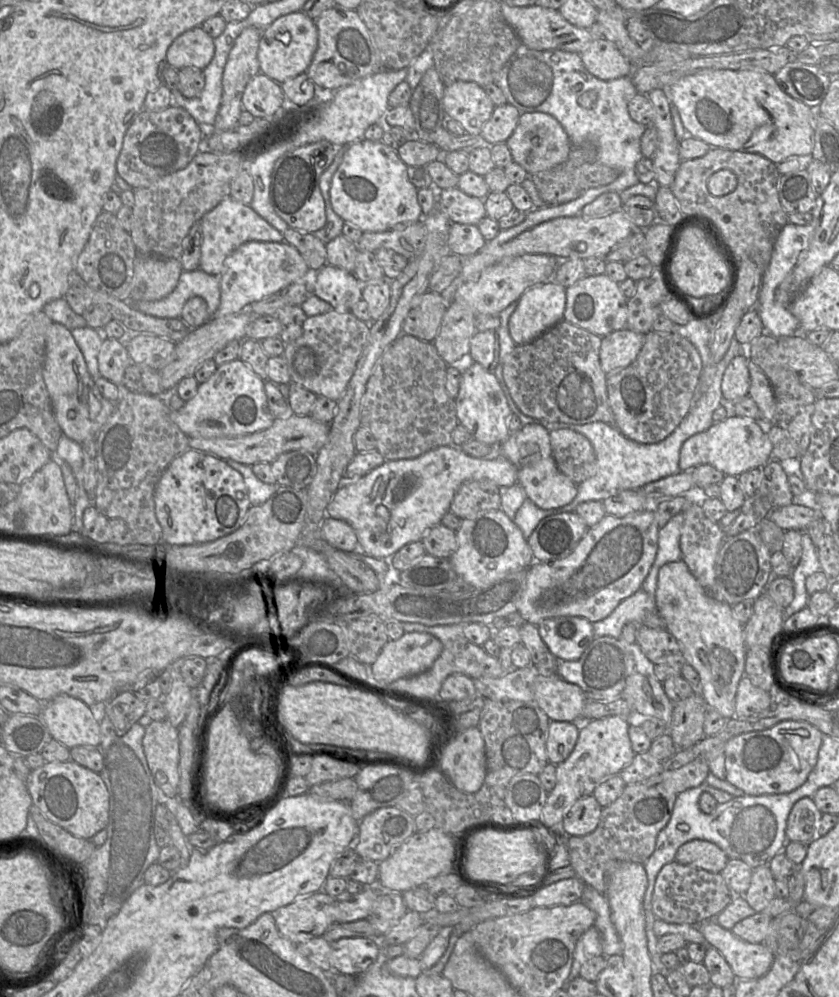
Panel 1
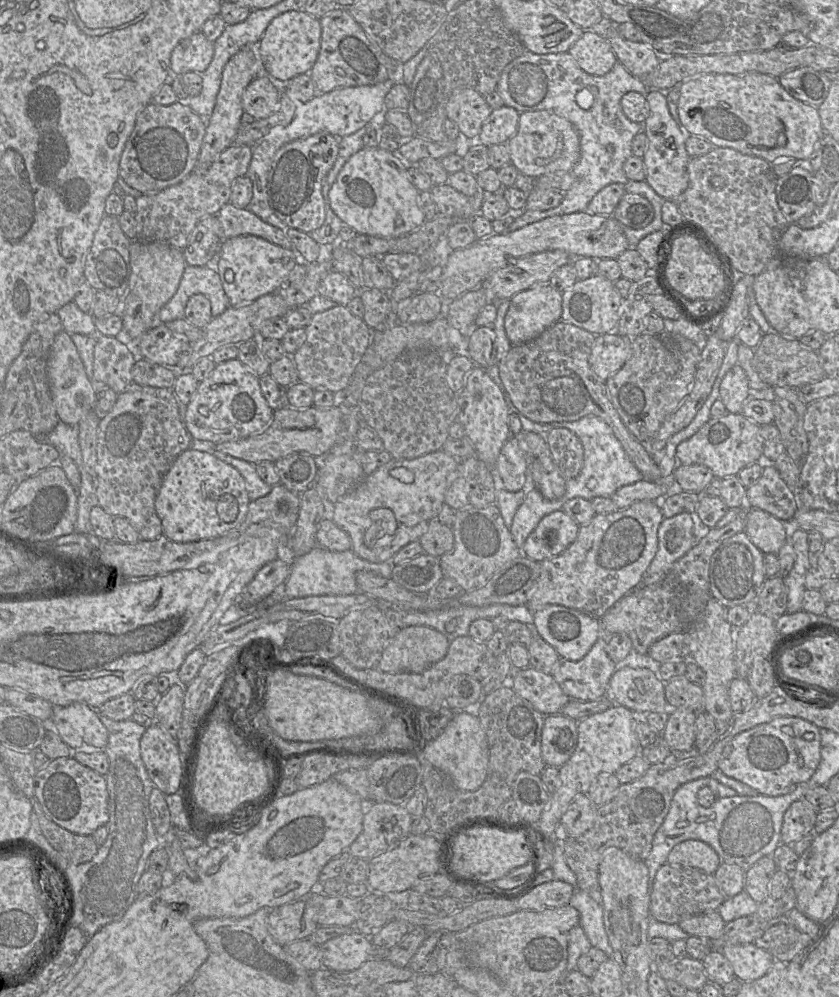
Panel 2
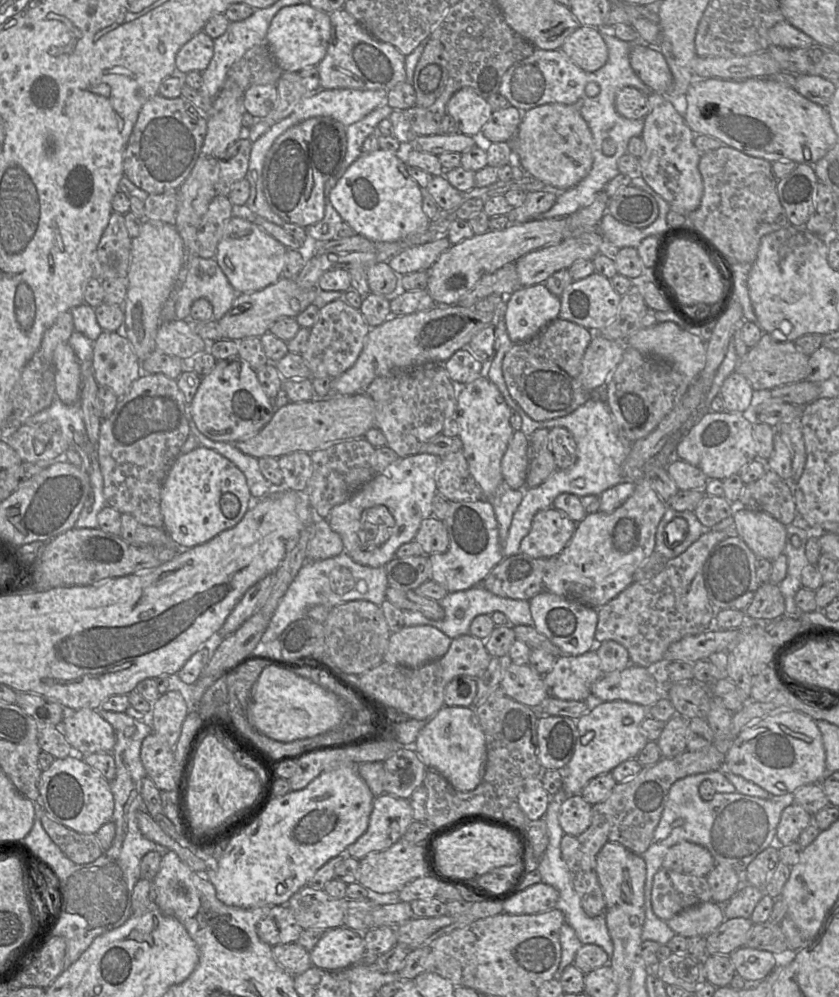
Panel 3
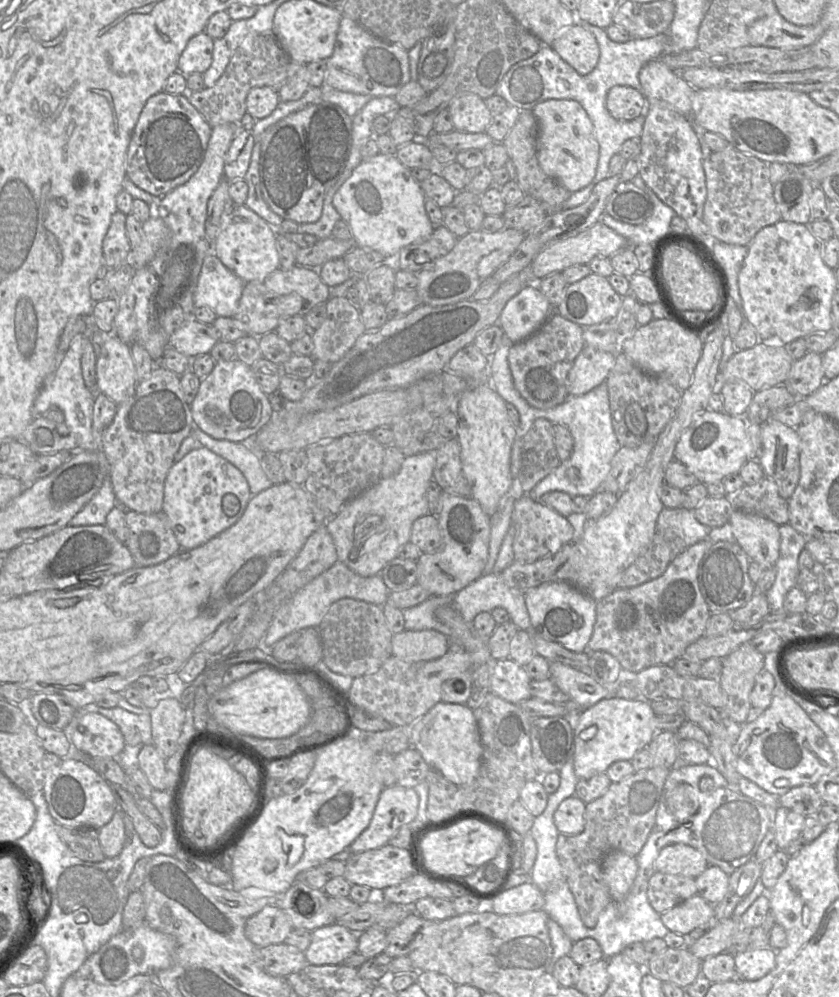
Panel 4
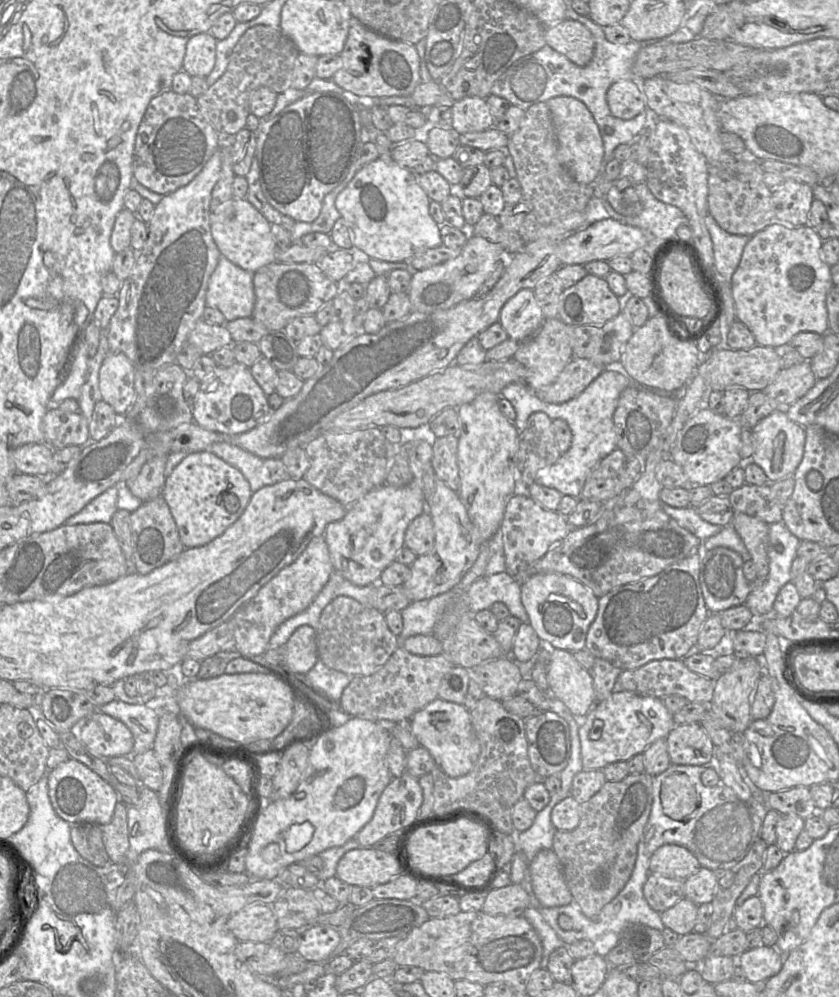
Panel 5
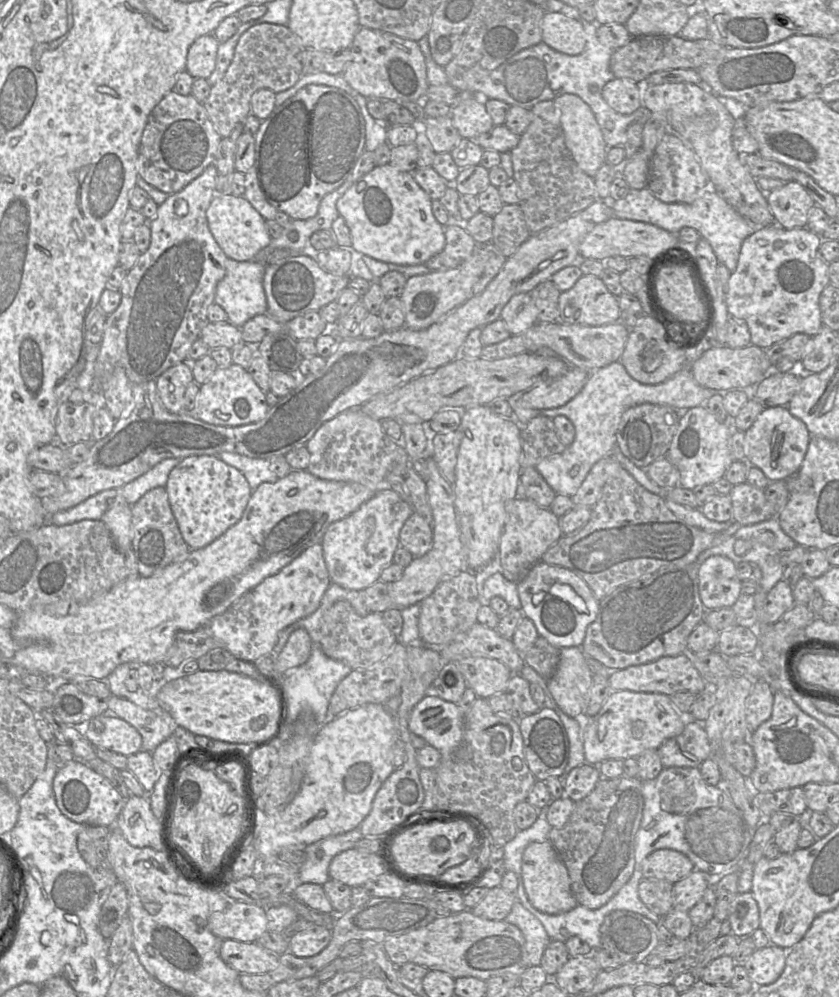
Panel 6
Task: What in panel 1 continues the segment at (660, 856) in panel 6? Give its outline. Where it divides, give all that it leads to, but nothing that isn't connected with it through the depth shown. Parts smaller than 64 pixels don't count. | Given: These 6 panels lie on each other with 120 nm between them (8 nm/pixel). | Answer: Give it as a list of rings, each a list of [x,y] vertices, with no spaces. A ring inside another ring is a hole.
[[[693,839],[681,845],[675,861],[692,867],[702,868],[711,873],[720,873],[729,858],[716,844],[701,839]]]

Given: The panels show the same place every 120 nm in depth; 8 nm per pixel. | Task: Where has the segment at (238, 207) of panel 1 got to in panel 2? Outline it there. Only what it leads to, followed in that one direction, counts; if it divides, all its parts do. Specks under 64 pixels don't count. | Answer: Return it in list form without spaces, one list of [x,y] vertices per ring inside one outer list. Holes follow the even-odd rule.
[[[229,202],[220,209],[217,218],[222,226],[223,242],[237,236],[253,235],[294,250],[293,243],[281,229],[264,222],[247,208],[238,208]]]

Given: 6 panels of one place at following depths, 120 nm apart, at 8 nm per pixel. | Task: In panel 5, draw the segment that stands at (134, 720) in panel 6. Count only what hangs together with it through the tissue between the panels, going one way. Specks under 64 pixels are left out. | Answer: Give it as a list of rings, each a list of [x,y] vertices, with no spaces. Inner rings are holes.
[[[119,699],[97,707],[98,711],[108,714],[123,723],[131,730],[134,737],[134,748],[129,755],[131,759],[154,748],[159,726],[159,714],[146,704],[132,705]]]

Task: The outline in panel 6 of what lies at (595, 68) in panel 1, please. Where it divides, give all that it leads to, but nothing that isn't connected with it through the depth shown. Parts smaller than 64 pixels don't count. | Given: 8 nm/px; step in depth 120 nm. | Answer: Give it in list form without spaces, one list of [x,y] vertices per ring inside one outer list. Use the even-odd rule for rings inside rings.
[[[545,11],[542,41],[560,53],[575,56],[584,51],[586,34],[579,21],[562,13]]]

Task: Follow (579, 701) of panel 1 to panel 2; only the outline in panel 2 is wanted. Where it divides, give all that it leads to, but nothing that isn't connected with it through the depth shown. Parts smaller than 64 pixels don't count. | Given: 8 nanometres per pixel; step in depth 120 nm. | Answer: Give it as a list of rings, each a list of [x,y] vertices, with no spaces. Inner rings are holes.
[[[530,666],[513,670],[509,684],[520,697],[544,716],[559,714],[570,700],[551,674]]]

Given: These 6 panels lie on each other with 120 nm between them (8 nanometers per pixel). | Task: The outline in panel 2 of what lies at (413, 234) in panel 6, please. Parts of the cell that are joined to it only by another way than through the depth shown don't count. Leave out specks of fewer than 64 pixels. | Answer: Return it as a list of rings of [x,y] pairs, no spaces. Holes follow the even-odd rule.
[[[362,147],[348,159],[329,190],[329,201],[333,212],[358,234],[397,238],[426,220],[407,169],[392,152],[379,147]]]

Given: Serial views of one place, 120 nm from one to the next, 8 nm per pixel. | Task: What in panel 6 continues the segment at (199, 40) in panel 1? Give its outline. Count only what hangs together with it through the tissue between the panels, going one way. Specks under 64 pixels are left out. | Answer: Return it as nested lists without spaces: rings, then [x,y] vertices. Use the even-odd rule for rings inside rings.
[[[213,34],[198,37],[190,45],[186,57],[186,71],[195,78],[207,79],[216,65],[219,42]]]

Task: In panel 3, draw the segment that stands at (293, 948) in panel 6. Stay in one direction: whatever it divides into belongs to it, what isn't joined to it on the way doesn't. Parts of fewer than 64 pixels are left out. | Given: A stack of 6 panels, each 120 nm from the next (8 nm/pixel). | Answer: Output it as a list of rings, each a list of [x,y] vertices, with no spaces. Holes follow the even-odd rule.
[[[341,926],[325,931],[310,959],[315,967],[341,970],[360,963],[365,949],[363,933]]]

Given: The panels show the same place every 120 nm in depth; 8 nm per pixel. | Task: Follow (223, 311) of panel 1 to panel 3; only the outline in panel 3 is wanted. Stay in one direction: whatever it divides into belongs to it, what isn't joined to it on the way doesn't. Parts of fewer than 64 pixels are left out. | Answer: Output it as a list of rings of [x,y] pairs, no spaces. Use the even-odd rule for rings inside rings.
[[[232,216],[218,243],[215,260],[239,294],[262,290],[275,283],[281,277],[286,254],[287,248],[259,226],[240,216]]]

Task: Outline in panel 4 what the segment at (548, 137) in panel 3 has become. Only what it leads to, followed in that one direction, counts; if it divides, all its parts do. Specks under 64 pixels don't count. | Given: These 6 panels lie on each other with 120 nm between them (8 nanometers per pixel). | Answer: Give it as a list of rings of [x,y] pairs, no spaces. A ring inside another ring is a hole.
[[[549,99],[532,108],[538,122],[537,159],[545,174],[570,192],[592,182],[599,159],[599,143],[594,127],[583,106],[572,99]]]

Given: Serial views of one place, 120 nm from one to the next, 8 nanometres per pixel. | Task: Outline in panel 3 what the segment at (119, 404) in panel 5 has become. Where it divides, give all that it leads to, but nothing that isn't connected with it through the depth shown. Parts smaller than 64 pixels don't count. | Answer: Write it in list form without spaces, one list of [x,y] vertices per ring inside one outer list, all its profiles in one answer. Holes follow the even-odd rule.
[[[102,331],[93,342],[92,371],[99,386],[110,388],[118,398],[124,396],[131,384],[141,376],[141,361],[123,331],[120,334]]]

